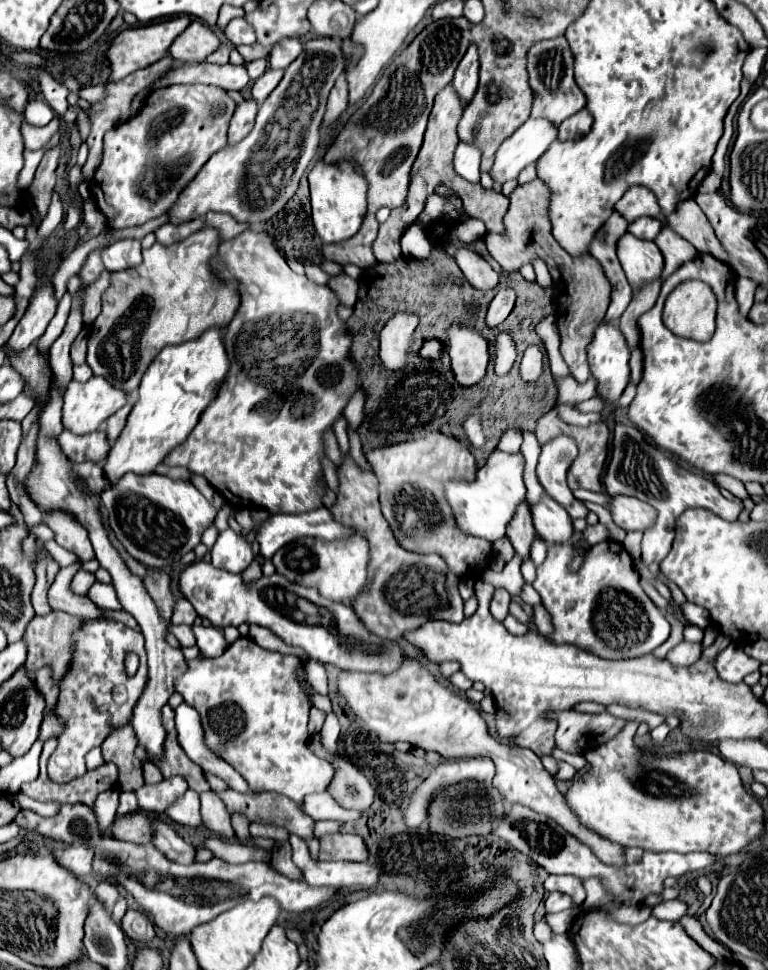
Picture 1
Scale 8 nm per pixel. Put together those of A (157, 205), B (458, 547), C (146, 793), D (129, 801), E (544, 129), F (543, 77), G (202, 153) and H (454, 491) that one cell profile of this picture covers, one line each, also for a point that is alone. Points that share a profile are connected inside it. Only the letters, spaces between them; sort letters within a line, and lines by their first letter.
A G
B
C
D
E
F
H

